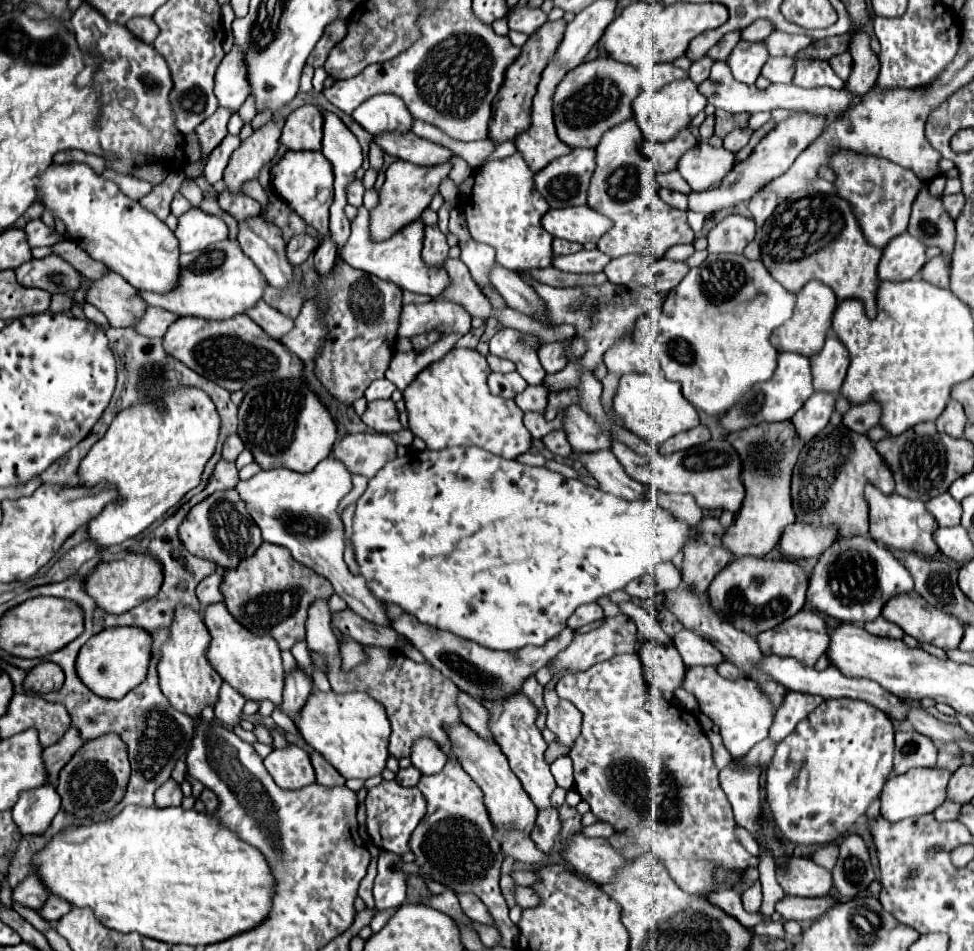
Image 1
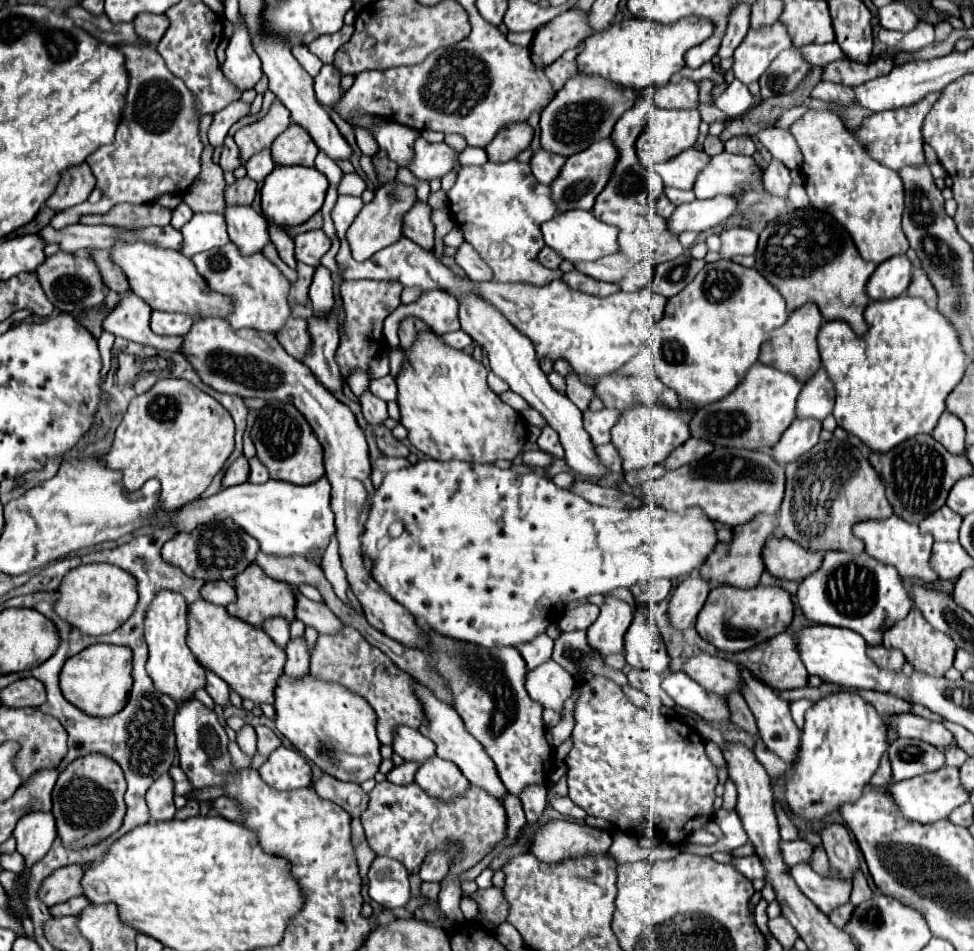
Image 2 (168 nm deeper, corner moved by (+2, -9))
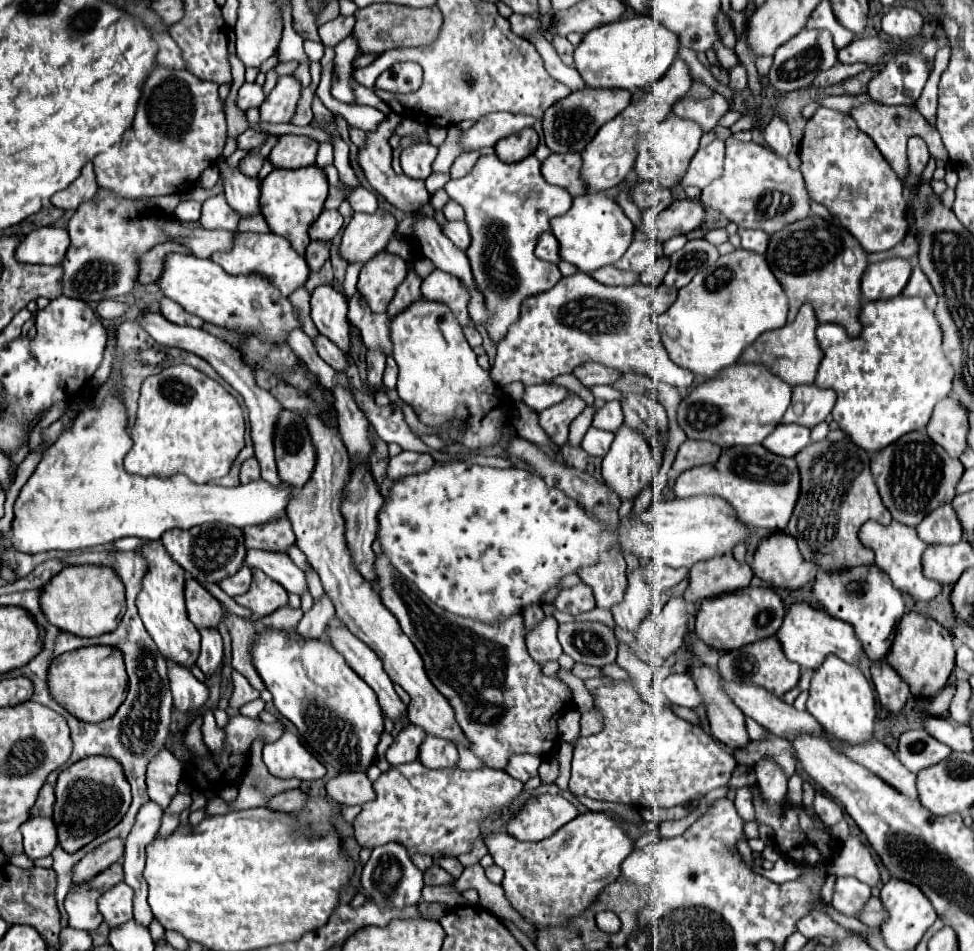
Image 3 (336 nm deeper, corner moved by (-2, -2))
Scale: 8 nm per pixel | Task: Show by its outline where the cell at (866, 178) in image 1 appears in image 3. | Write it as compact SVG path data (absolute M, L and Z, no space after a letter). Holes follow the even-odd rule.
M819 107L805 125L799 155L809 197L825 205L867 253L889 251L903 241L909 233L903 181L893 173L873 141L853 125L853 117Z

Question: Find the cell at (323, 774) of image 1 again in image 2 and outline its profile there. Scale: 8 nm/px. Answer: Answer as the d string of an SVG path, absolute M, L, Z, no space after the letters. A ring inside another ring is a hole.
M323 774L313 788L317 790L317 794L325 800L331 800L335 804L339 804L343 810L347 810L353 818L361 816L361 812L367 808L367 800L369 796L361 790L361 786L353 784L353 782L341 782L329 774Z

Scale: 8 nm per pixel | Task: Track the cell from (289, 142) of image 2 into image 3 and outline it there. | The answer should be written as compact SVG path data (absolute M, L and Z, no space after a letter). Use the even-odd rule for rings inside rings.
M281 135L271 149L269 161L279 169L299 169L315 165L319 143L307 135Z

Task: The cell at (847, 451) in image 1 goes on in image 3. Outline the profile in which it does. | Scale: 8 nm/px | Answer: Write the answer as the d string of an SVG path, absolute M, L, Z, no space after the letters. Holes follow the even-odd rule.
M823 439L797 453L795 461L801 475L801 491L789 521L789 533L795 537L801 555L815 561L821 569L871 565L873 551L859 541L857 531L869 519L889 525L893 517L881 501L869 467L869 455L851 439Z

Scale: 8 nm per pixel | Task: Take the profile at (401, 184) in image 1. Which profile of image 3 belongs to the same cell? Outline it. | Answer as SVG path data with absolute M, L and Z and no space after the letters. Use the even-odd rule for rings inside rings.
M377 209L375 213L355 213L343 231L339 253L345 261L367 263L377 253L385 251L395 237L395 231L397 219L385 209Z

